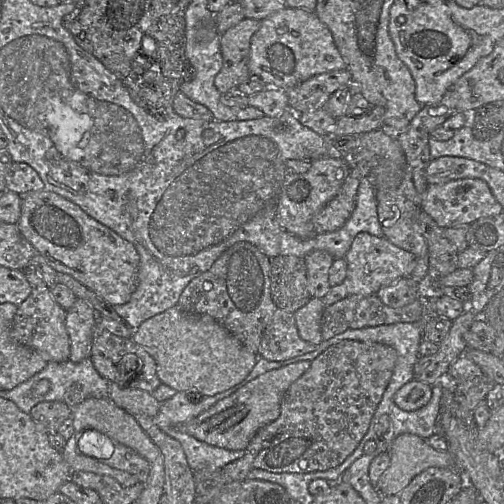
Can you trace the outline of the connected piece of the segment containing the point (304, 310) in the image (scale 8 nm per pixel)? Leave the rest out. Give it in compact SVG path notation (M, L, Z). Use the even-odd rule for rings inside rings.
M311 297L306 305L293 313L299 336L313 345L319 345L323 341L321 319L324 308L321 299Z

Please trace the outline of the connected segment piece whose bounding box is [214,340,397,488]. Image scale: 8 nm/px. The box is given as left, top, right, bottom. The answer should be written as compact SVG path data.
M343 340L328 347L318 357L312 360L309 369L291 384L283 396L279 417L258 430L248 444L248 447L245 450L245 455L242 458L225 465L222 469L217 471L217 484L214 487L222 488L224 485L229 483L243 481L246 479L248 473L252 469L262 469L273 473L309 473L316 471L326 471L342 464L345 459L358 447L359 443L366 435L374 413L381 402L383 394L390 382L396 360L397 352L394 348L375 342Z

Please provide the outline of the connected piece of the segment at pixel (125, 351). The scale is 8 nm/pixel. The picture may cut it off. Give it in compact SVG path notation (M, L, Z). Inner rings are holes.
M96 324L92 339L91 360L97 372L110 383L125 383L131 389L140 389L152 395L153 391L161 384L157 373L156 364L151 355L131 337L116 336Z

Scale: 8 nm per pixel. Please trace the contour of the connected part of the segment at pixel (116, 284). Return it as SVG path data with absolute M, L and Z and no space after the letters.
M41 190L21 196L20 232L56 272L72 276L112 306L129 301L137 286L140 261L132 243L59 194Z

